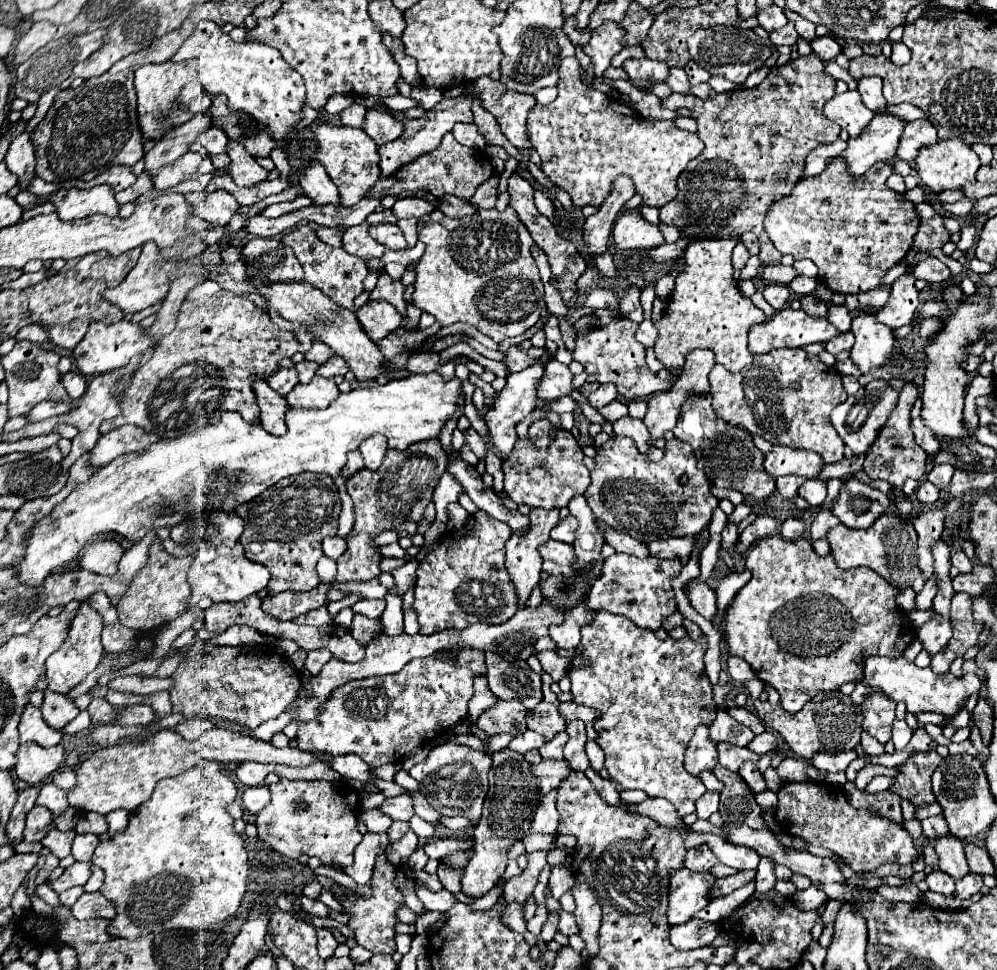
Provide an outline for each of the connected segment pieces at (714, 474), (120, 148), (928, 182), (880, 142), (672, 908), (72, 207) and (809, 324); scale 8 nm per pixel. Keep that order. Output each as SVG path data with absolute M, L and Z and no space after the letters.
M691 395L681 407L681 423L673 429L679 441L685 441L693 447L697 465L705 471L709 481L717 487L737 489L755 499L765 499L775 491L775 479L765 471L765 455L753 445L753 437L735 425L723 421L711 407L711 395Z
M189 17L181 31L171 31L157 39L145 51L133 53L117 61L99 77L87 79L79 89L65 89L55 97L45 119L31 131L35 147L37 177L43 181L91 181L113 165L135 165L143 157L143 137L137 123L137 97L133 87L133 73L145 63L165 63L193 33L195 19Z
M947 139L921 147L913 165L923 185L933 193L939 193L975 181L981 163L977 153L969 145L961 143L961 139Z
M875 115L859 137L847 141L847 149L841 153L847 163L847 175L857 179L875 163L893 161L901 127L905 127L905 121L893 115Z
M677 869L669 875L669 925L681 925L693 919L711 899L707 897L715 877L711 873L693 873L689 869Z
M97 185L91 189L61 189L51 197L51 203L63 221L119 213L119 203L107 185Z
M785 307L781 311L777 311L773 315L773 319L767 319L765 323L753 325L751 333L749 333L749 350L753 354L764 354L765 351L771 349L779 349L779 347L803 347L809 343L827 343L833 337L837 337L839 331L823 317L811 317L805 311L795 311L791 307Z

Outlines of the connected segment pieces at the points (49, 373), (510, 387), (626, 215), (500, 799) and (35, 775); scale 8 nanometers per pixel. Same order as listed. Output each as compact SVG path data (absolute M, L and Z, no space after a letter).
M17 341L15 347L1 357L3 369L5 369L5 381L9 385L9 417L17 417L23 413L29 413L37 403L41 401L67 401L69 395L65 387L61 385L61 373L57 371L59 353L47 351L31 341Z
M541 357L541 359L537 359L537 363L533 367L527 367L525 371L509 375L507 377L507 385L497 395L493 409L485 413L485 421L487 421L487 427L491 431L491 439L493 439L495 447L501 451L503 459L505 459L505 455L509 455L509 451L513 449L513 443L517 441L517 433L515 433L517 423L523 421L535 409L537 395L533 395L533 391L535 391L537 379L541 379L541 363L545 363L545 361L549 361L549 357Z
M625 209L613 225L613 243L623 251L647 251L663 245L663 233L657 225L645 221L639 209Z
M501 749L493 753L493 767L489 771L489 795L485 799L481 821L475 827L475 855L471 857L461 885L463 893L479 899L489 889L493 889L505 867L507 867L507 849L517 841L517 837L523 837L529 829L529 815L533 811L533 805L537 801L537 779L529 775L529 761L525 761L519 753L513 753L509 749Z
M23 743L19 747L17 755L19 761L15 765L15 773L21 781L29 785L39 785L61 767L63 755L65 755L63 745L45 749L37 743Z

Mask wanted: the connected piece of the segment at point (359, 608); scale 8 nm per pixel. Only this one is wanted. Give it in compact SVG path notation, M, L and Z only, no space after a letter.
M361 599L361 601L357 601L353 605L353 611L361 613L361 615L365 615L369 619L379 619L381 613L385 611L385 601L383 599L381 601L377 601L377 599Z

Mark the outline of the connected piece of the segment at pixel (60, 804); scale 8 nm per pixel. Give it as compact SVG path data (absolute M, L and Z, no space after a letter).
M47 783L43 785L43 789L39 791L39 797L37 797L37 803L35 805L41 805L41 807L47 807L51 811L51 823L55 821L57 815L65 813L65 809L69 807L67 803L67 791L55 787L53 783Z

